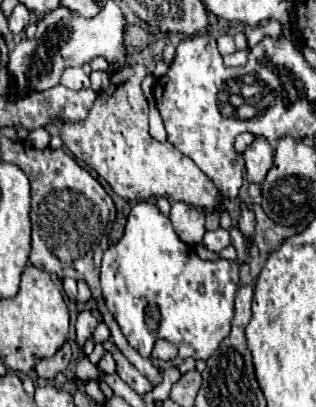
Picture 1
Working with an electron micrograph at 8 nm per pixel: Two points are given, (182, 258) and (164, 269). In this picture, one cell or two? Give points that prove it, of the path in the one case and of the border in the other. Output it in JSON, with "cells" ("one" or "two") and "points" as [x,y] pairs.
{"cells":"one","points":[[170,263]]}

